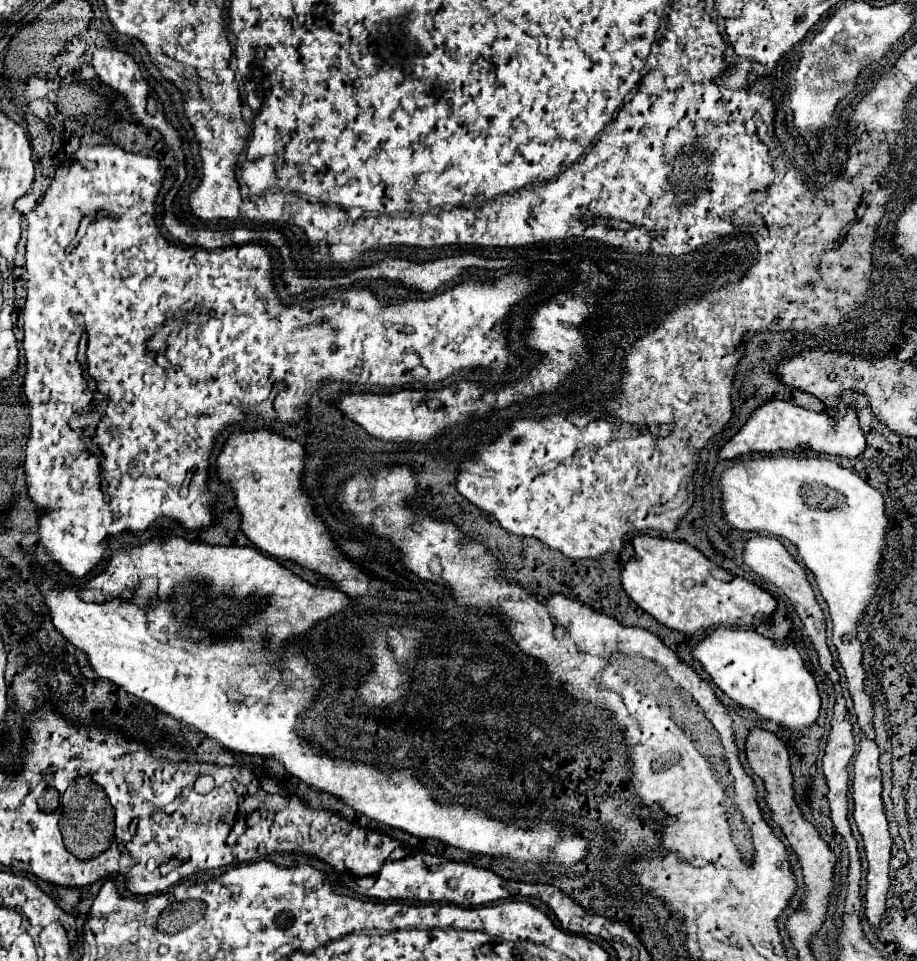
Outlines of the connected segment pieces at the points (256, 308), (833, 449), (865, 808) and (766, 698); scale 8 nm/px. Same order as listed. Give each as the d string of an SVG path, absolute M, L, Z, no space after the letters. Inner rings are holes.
M115 145L81 147L73 155L71 163L63 163L57 169L47 195L37 209L27 215L25 269L29 283L23 309L23 349L27 353L23 393L31 409L31 437L25 451L27 489L31 491L31 499L43 509L39 531L41 543L47 547L53 561L77 579L85 577L101 561L105 547L99 545L107 537L119 537L123 531L141 535L161 519L175 519L187 531L203 529L213 523L213 503L217 495L207 491L209 453L215 437L225 429L225 425L237 423L245 417L245 401L257 405L267 399L271 391L277 391L273 399L277 417L283 423L297 423L303 419L307 401L317 391L321 381L367 383L389 389L393 385L435 383L451 373L479 365L489 369L517 365L513 353L505 347L505 313L513 305L537 293L543 285L539 273L511 273L493 283L471 279L429 301L423 299L381 305L367 287L331 289L326 297L305 300L299 305L283 305L279 303L271 281L271 259L265 247L249 243L241 247L205 250L177 247L161 237L153 213L161 181L163 173L159 171L159 161L153 157L127 153ZM87 213L107 216L98 216L79 239L77 231L83 215ZM115 219L127 227L127 235L139 235L143 243L151 243L151 255L155 255L155 271L147 275L137 289L127 287L115 263L119 251L127 249L127 237L123 237ZM193 305L195 311L199 311L199 305L207 305L211 319L205 317L203 323L183 325L167 337L165 357L171 363L179 363L179 368L165 371L155 363L153 355L145 351L145 341L157 333L167 319L175 319L179 309L193 311ZM79 329L81 335L87 333L87 369L97 381L99 391L107 393L107 411L97 423L94 434L95 443L99 446L97 453L87 449L81 431L67 427L67 419L71 419L71 415L79 415L81 407L89 412L97 407L93 404L97 400L89 393L77 359L81 337L69 337L71 333L79 333ZM197 465L199 471L203 467L203 475L199 483L191 483L189 493L183 493L181 485L185 475ZM105 473L107 489L102 491L101 477L105 477Z
M771 399L751 411L743 427L719 449L719 457L733 461L741 455L751 455L751 453L801 451L801 449L811 449L811 451L829 453L829 455L839 453L845 457L859 457L865 451L865 447L867 445L865 445L863 431L859 429L857 411L851 405L845 407L845 415L831 417L827 413L815 413L787 401Z
M861 731L859 751L853 763L853 819L863 837L865 857L867 857L867 889L865 889L865 917L873 929L883 921L885 913L885 893L889 889L889 849L891 835L887 829L885 809L881 801L881 771L879 771L879 749L877 743Z
M717 627L695 645L685 641L691 657L711 675L715 685L735 703L757 711L761 717L785 725L789 729L803 729L817 721L821 697L813 675L805 669L799 651L783 641L767 639L747 629Z

